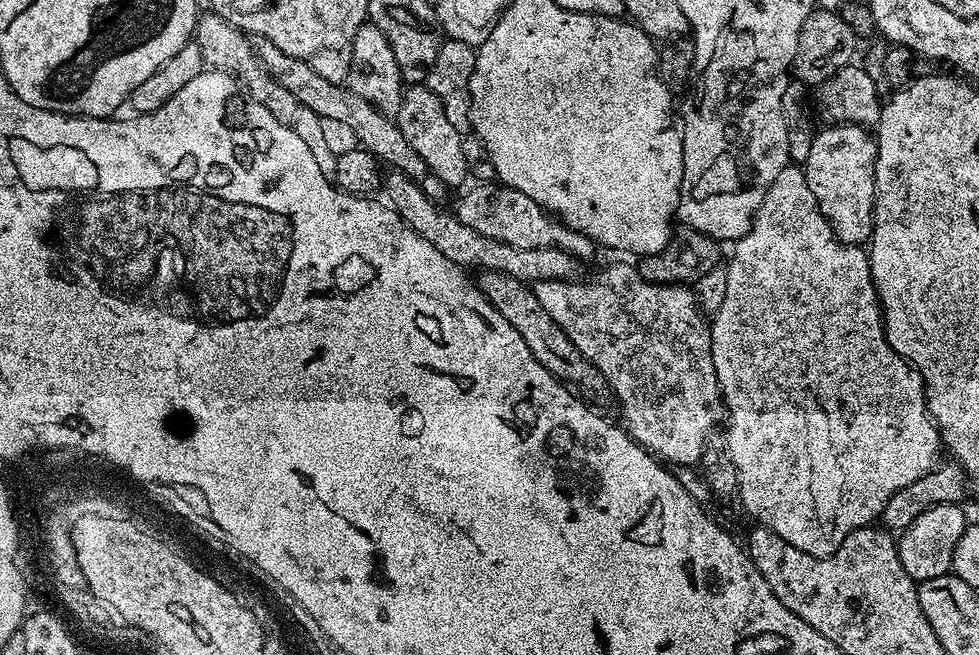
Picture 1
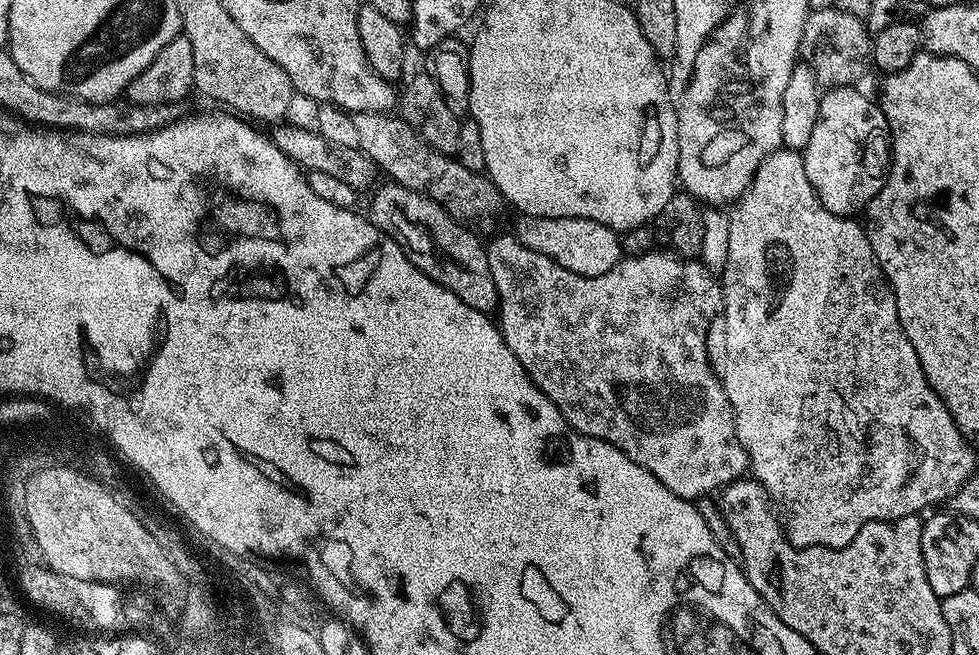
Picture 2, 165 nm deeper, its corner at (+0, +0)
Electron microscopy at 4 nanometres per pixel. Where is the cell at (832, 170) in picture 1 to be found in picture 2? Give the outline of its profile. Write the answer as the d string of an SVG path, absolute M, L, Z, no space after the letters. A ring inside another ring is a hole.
M859 87L827 89L820 97L818 122L814 122L814 131L810 142L802 149L806 178L810 178L810 186L814 186L814 194L830 210L830 214L855 217L863 213L868 203L882 190L884 180L888 176L888 165L892 162L892 135L886 122L886 114L875 99L863 96Z

